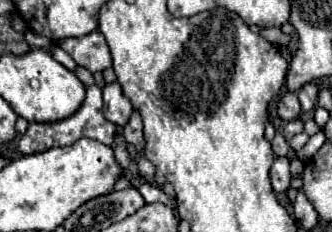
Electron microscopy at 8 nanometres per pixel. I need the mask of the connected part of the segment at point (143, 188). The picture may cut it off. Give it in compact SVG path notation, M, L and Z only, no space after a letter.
M143 183L143 185L139 185L139 193L143 195L143 199L145 199L147 203L167 203L169 207L175 209L175 199L169 199L157 185Z

